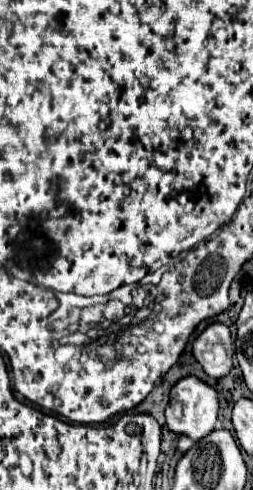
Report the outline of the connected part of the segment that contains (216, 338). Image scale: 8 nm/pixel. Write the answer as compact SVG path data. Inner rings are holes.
M225 324L207 326L193 342L193 356L209 378L221 380L233 368L233 342Z

